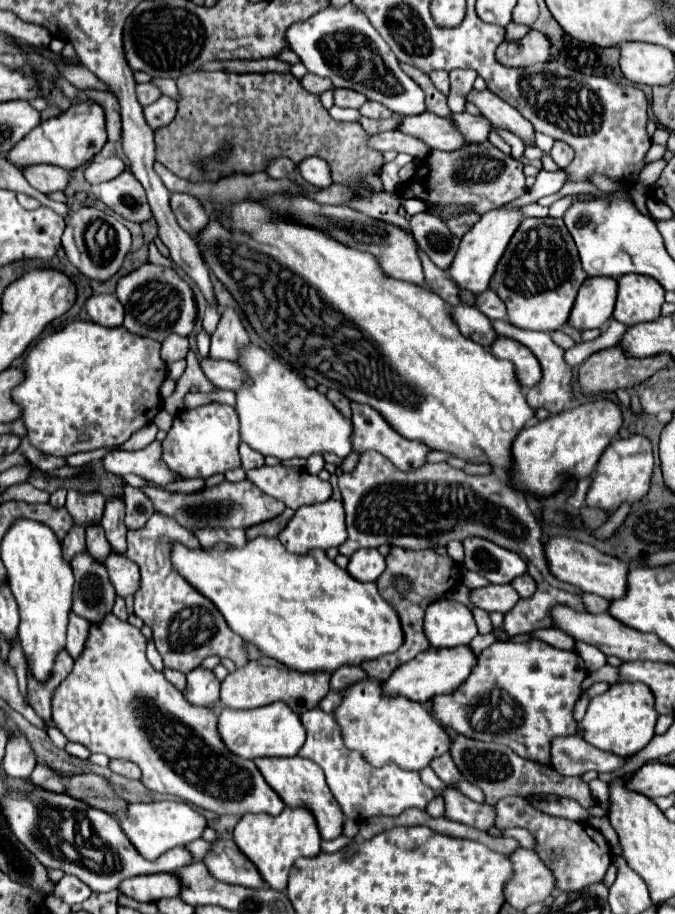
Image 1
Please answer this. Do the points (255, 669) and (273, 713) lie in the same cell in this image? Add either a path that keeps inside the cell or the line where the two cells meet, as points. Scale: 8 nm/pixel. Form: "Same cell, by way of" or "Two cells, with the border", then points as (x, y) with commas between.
Two cells, with the border (227, 707), (238, 710), (251, 710), (282, 701), (288, 704), (296, 714), (300, 715)

